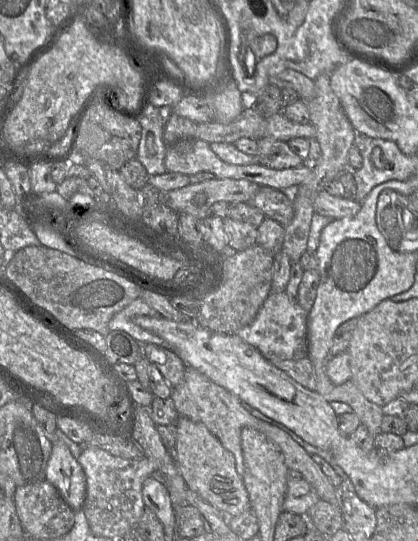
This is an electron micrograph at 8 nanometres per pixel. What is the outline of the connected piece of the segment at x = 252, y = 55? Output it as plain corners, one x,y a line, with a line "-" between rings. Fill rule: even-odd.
249,16
240,18
242,37
239,62
248,76
253,76
256,64
277,48
277,39
272,34
256,34
252,30

